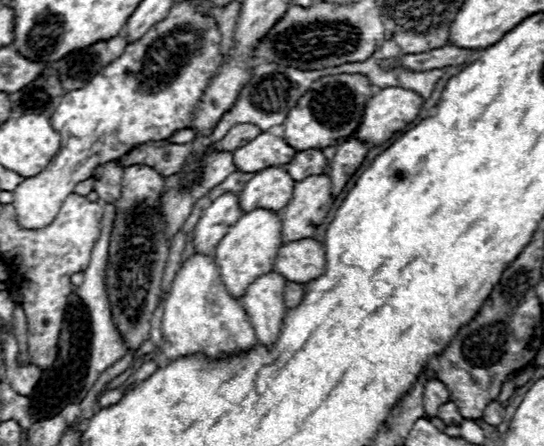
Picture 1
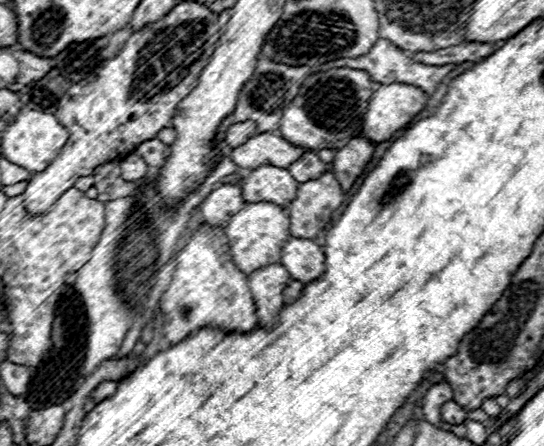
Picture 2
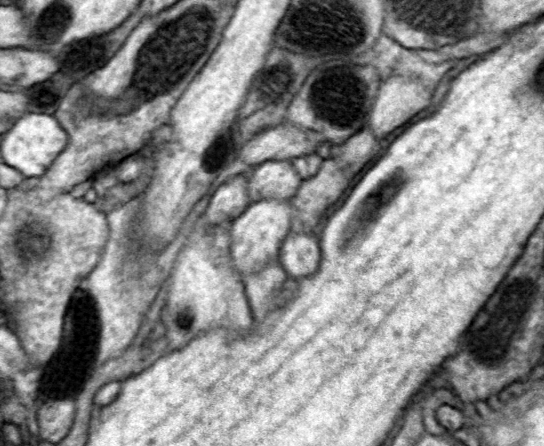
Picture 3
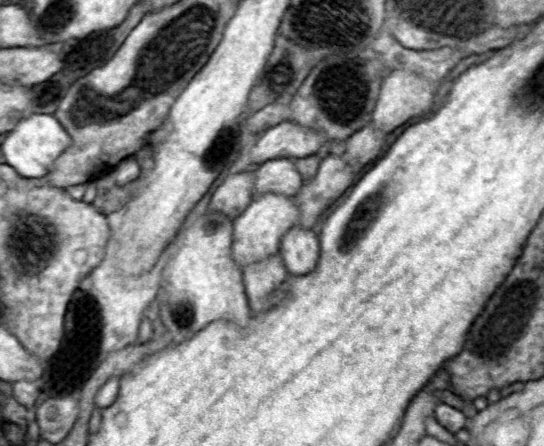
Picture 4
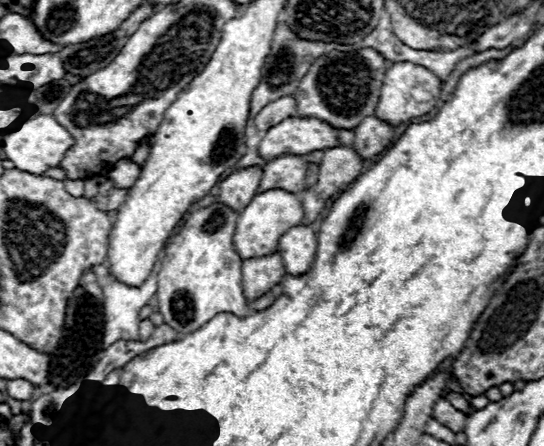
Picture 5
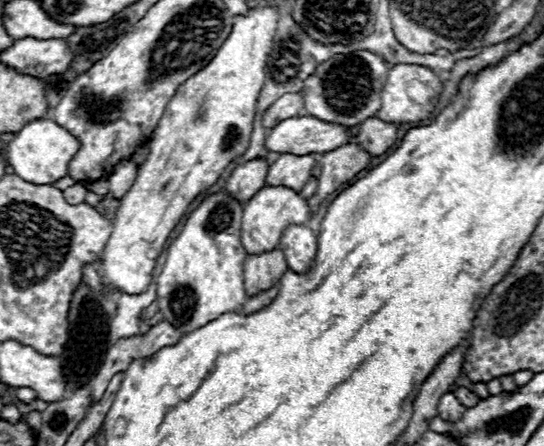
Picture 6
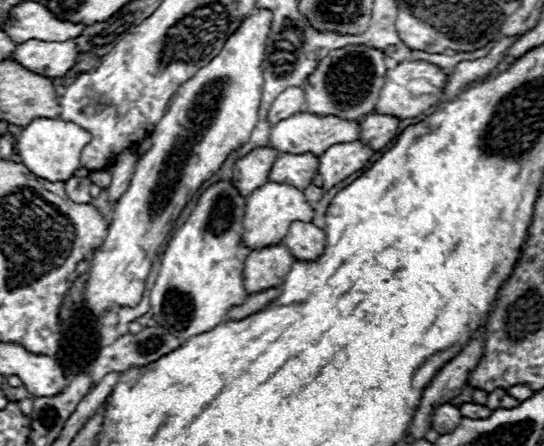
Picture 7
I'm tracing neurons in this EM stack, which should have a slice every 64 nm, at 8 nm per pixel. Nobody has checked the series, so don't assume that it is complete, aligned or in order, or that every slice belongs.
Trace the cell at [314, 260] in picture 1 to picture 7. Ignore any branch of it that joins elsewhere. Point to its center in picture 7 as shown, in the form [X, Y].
[308, 242]

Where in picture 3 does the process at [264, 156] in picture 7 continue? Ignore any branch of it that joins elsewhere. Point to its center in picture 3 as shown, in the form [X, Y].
[231, 199]

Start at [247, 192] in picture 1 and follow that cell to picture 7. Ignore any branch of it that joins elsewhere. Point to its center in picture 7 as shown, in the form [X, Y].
[298, 170]

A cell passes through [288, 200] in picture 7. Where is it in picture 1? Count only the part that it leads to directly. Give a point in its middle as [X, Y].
[249, 250]

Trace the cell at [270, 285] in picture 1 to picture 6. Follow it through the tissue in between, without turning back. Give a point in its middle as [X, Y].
[261, 272]

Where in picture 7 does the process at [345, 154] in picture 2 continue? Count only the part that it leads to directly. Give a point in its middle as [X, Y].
[376, 131]

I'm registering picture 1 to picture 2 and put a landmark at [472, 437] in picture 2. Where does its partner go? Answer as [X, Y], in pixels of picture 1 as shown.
[471, 443]

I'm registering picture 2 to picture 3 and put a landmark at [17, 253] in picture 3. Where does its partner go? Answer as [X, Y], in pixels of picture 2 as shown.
[9, 250]

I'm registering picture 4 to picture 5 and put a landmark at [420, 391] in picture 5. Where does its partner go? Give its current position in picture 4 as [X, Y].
[421, 395]

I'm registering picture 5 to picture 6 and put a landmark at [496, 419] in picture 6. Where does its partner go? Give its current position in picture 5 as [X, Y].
[495, 428]

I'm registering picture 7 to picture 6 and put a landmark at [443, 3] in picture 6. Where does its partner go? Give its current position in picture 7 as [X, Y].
[446, 4]

